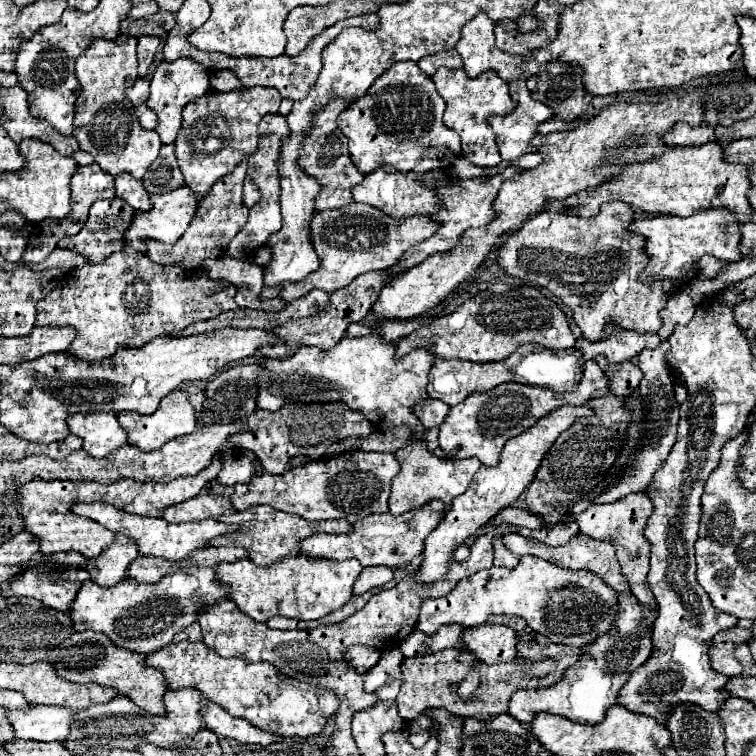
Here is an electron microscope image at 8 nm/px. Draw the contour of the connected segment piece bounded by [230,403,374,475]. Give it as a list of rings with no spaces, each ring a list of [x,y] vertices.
[[[288,403],[278,411],[256,409],[248,417],[248,425],[250,431],[236,433],[230,437],[230,443],[254,451],[264,469],[274,475],[284,473],[290,467],[288,459],[294,455],[310,455],[312,459],[318,459],[326,453],[328,445],[348,437],[368,437],[374,431],[372,423],[362,413],[352,411],[344,403]]]

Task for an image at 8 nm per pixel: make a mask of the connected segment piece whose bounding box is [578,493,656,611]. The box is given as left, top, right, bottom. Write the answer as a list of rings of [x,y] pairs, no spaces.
[[[632,493],[616,503],[610,505],[590,505],[584,513],[580,513],[578,517],[578,527],[580,533],[590,535],[594,539],[602,539],[614,545],[616,549],[616,557],[618,563],[622,567],[622,573],[626,575],[628,583],[630,583],[630,591],[632,595],[636,595],[636,599],[646,607],[656,611],[656,599],[654,593],[648,589],[648,569],[650,569],[650,553],[652,553],[652,545],[650,541],[644,537],[644,529],[646,529],[646,521],[652,515],[652,501],[646,493]]]

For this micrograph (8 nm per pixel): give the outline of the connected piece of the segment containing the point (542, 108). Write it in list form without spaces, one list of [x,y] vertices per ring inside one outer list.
[[[524,79],[510,81],[510,95],[518,103],[516,113],[510,113],[510,115],[504,115],[504,117],[496,117],[496,115],[488,117],[488,123],[492,125],[492,129],[496,133],[496,143],[498,143],[498,149],[500,149],[500,155],[502,155],[504,161],[514,161],[524,153],[536,151],[536,147],[532,145],[532,139],[534,139],[534,135],[538,131],[538,125],[542,125],[542,123],[546,123],[546,121],[550,121],[554,117],[552,109],[548,109],[544,103],[540,103],[540,101],[536,101],[532,97],[532,93],[528,91]]]

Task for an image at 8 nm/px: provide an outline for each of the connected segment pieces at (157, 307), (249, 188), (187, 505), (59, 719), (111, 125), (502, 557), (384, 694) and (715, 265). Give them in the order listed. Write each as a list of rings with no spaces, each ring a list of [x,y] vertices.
[[[126,245],[122,251],[112,253],[98,265],[86,263],[84,267],[74,269],[62,281],[62,285],[52,289],[42,301],[38,301],[36,327],[76,327],[78,335],[76,335],[76,341],[70,345],[68,353],[86,361],[102,361],[104,357],[110,357],[118,349],[126,349],[126,347],[140,349],[152,337],[158,337],[164,333],[178,333],[180,329],[186,329],[196,321],[212,319],[224,311],[238,309],[234,295],[236,295],[236,287],[232,287],[232,283],[224,285],[222,279],[210,279],[204,269],[190,271],[182,267],[158,265],[158,263],[152,263],[146,255]]]
[[[246,179],[244,181],[244,203],[248,205],[248,207],[252,207],[256,201],[258,201],[258,193],[256,193],[256,187],[254,187],[254,183],[250,181],[250,179]]]
[[[210,481],[208,485],[204,485],[204,489],[202,489],[196,497],[188,499],[188,501],[182,501],[180,505],[172,505],[172,507],[168,507],[168,509],[164,511],[162,517],[164,517],[168,523],[202,521],[202,519],[210,519],[210,517],[220,517],[224,511],[232,509],[232,501],[230,501],[232,493],[234,493],[234,487],[224,487],[224,485],[220,485],[218,481]]]
[[[32,705],[28,711],[8,711],[16,737],[34,741],[66,741],[78,723],[74,715],[76,711],[72,709],[46,705]]]
[[[118,35],[116,41],[92,39],[92,45],[88,45],[76,61],[76,77],[80,79],[82,91],[76,101],[72,135],[76,135],[80,149],[88,151],[112,177],[130,173],[132,177],[142,179],[150,163],[156,159],[162,143],[156,137],[156,131],[140,127],[132,103],[124,95],[124,91],[138,79],[136,37]]]
[[[500,537],[494,539],[494,565],[504,565],[504,567],[514,567],[520,561],[518,555],[512,555],[504,543],[500,541]]]
[[[384,685],[378,691],[374,691],[374,695],[378,701],[392,701],[398,695],[398,689],[400,685]]]
[[[702,257],[700,263],[698,263],[700,271],[702,271],[706,277],[710,277],[710,279],[714,279],[724,265],[726,265],[726,261],[720,261],[720,259],[716,259],[716,257]]]

